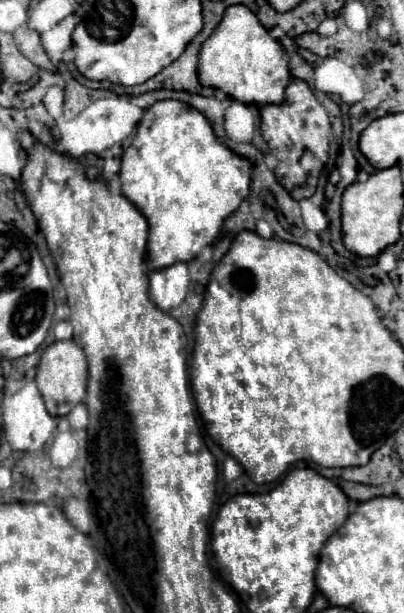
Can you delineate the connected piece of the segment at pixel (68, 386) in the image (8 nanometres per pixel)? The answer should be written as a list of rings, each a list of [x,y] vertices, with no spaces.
[[[54,341],[40,357],[36,385],[42,393],[44,405],[50,415],[68,415],[74,405],[82,403],[86,397],[86,379],[88,379],[88,363],[84,359],[84,351],[76,347],[74,341]]]

